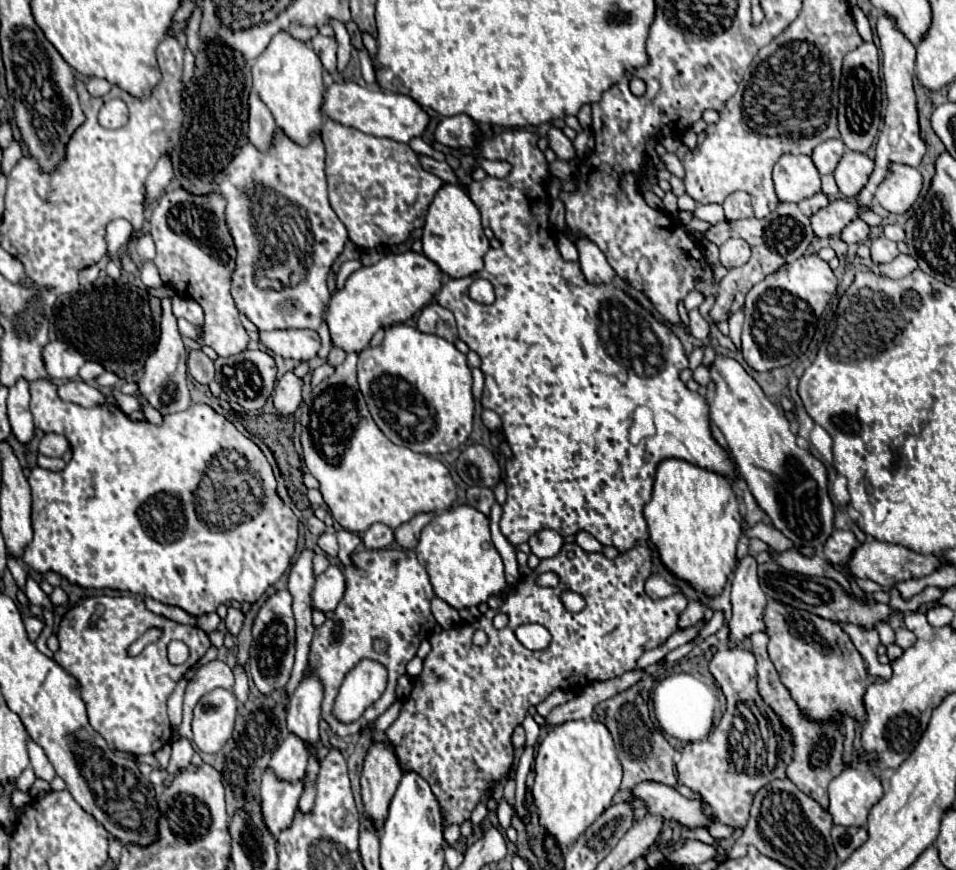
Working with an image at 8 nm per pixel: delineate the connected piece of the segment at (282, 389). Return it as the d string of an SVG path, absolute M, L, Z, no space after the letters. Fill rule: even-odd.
M291 371L277 381L273 391L273 403L279 409L279 415L291 415L297 411L297 407L301 405L301 389L303 379Z

